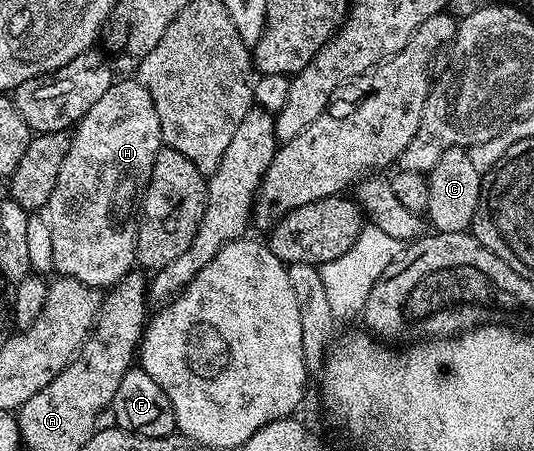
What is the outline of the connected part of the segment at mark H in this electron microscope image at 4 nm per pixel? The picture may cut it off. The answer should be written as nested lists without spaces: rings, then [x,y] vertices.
[[[130,77],[122,83],[114,81],[75,130],[47,204],[52,270],[88,287],[109,289],[135,263],[139,208],[149,170],[163,146],[159,113],[155,113],[151,93]]]

